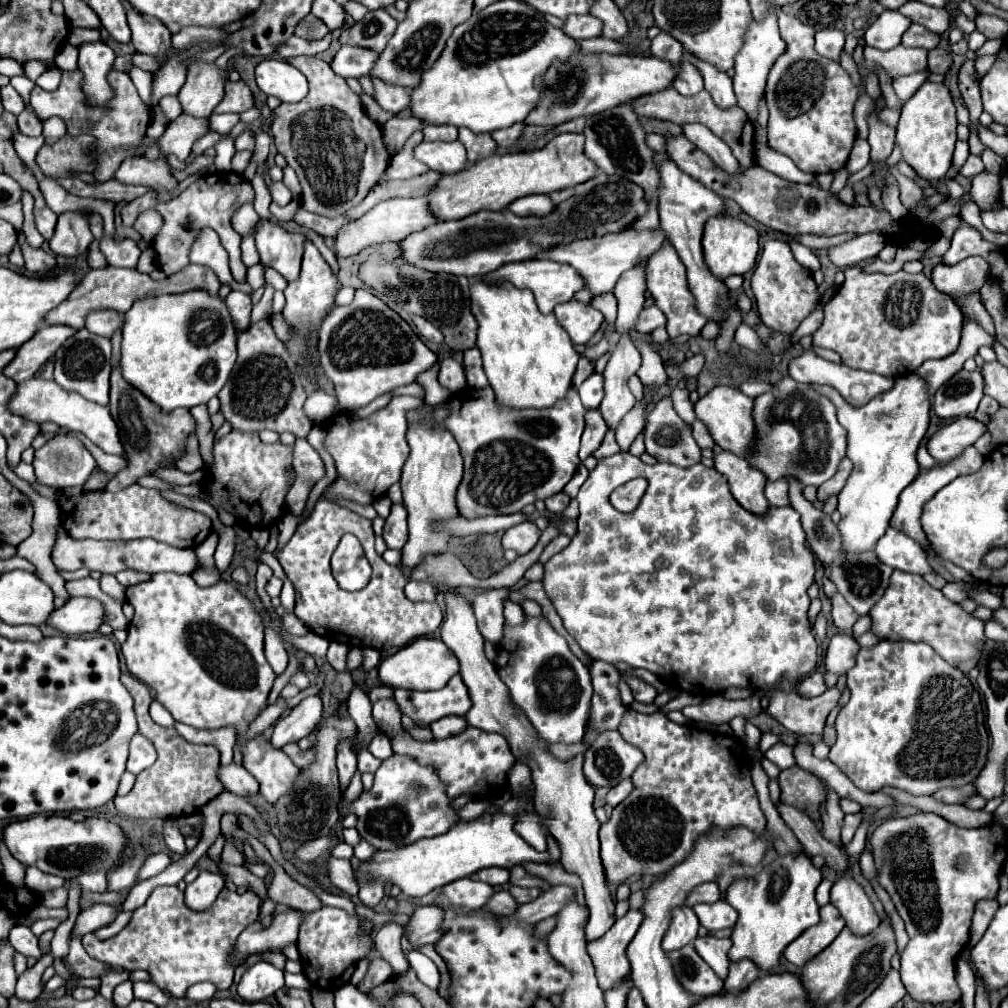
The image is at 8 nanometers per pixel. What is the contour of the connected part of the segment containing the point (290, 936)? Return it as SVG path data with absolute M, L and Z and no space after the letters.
M290 910L286 914L278 914L272 920L270 928L266 928L266 930L262 930L262 926L258 922L254 922L238 938L238 944L236 944L238 964L242 964L252 954L270 952L274 948L282 950L286 944L296 942L298 928L302 924L302 916L306 916L306 912L302 912L302 910Z

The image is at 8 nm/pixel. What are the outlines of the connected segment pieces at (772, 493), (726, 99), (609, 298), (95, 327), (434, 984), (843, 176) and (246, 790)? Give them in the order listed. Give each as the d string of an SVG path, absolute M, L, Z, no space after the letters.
M776 480L766 484L766 498L772 506L790 506L788 500L788 482L786 480Z
M684 52L684 60L688 60L690 64L694 64L700 72L700 76L704 78L704 88L712 94L714 102L720 106L720 108L730 108L730 106L736 106L736 96L734 96L734 90L732 90L732 78L726 76L724 72L720 72L718 68L714 68L712 64Z
M612 292L594 296L592 306L598 308L598 310L604 314L604 318L606 318L608 324L612 324L612 322L616 320L616 300L614 300L614 294L612 294Z
M102 310L102 312L94 312L90 314L86 328L98 336L106 336L112 338L112 334L116 330L122 330L124 326L124 314L118 314L114 310Z
M410 952L408 954L408 962L416 970L420 982L424 982L428 988L434 988L434 990L438 988L438 984L440 984L440 972L438 972L436 964L428 956L424 956L420 952Z
M845 167L836 171L834 173L834 180L831 185L830 192L834 195L837 195L840 192L841 188L845 186L848 176L849 174Z
M230 762L228 766L218 766L218 780L222 782L224 790L244 796L244 798L252 798L258 794L258 782L256 778L242 766L236 762Z

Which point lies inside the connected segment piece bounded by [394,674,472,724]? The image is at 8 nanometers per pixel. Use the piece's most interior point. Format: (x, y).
(452, 699)

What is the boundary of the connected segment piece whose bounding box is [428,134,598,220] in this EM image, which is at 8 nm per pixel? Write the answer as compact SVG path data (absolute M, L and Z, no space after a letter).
M558 134L540 150L518 154L492 154L478 160L458 174L442 178L442 184L430 192L430 210L440 220L454 220L476 214L480 210L504 210L510 202L530 194L550 194L590 180L598 166L584 154L584 134Z

